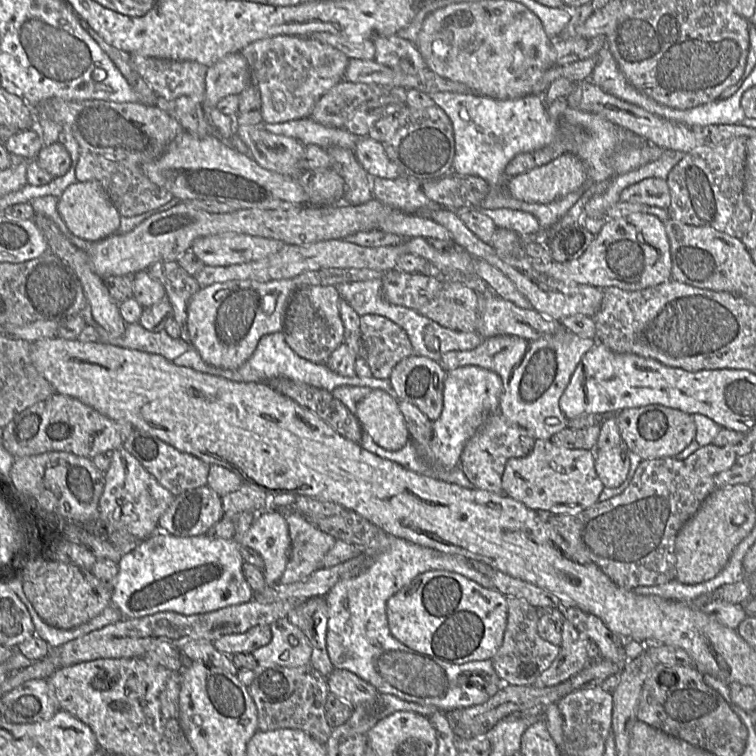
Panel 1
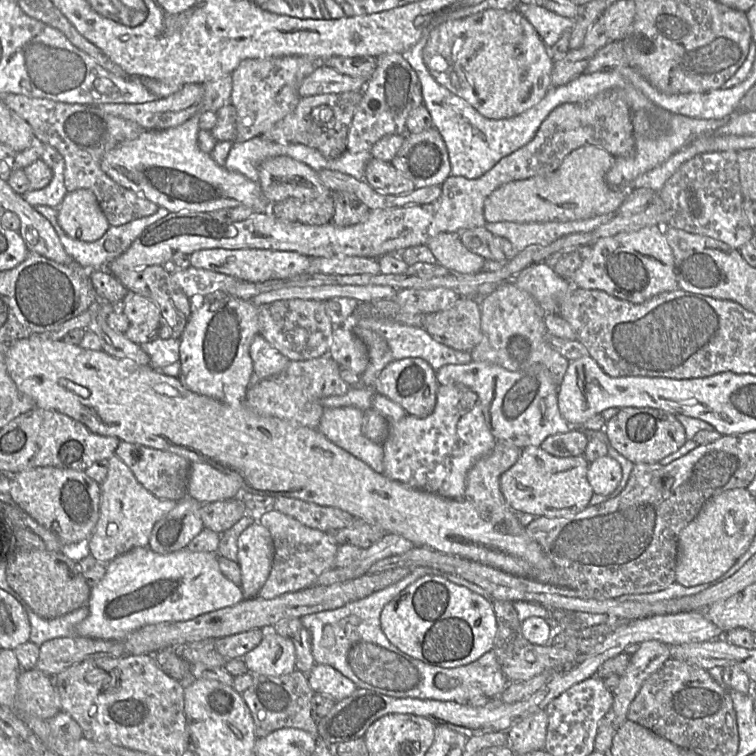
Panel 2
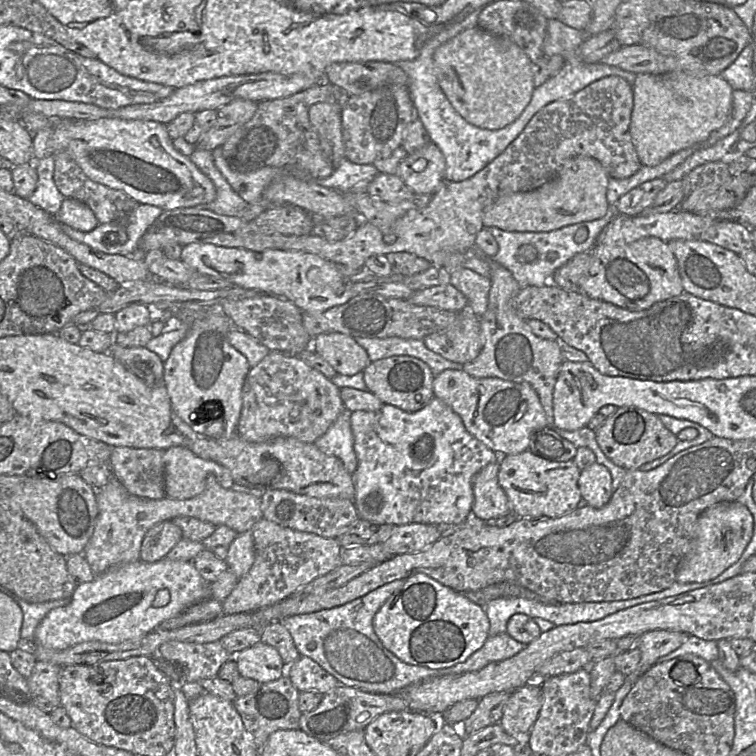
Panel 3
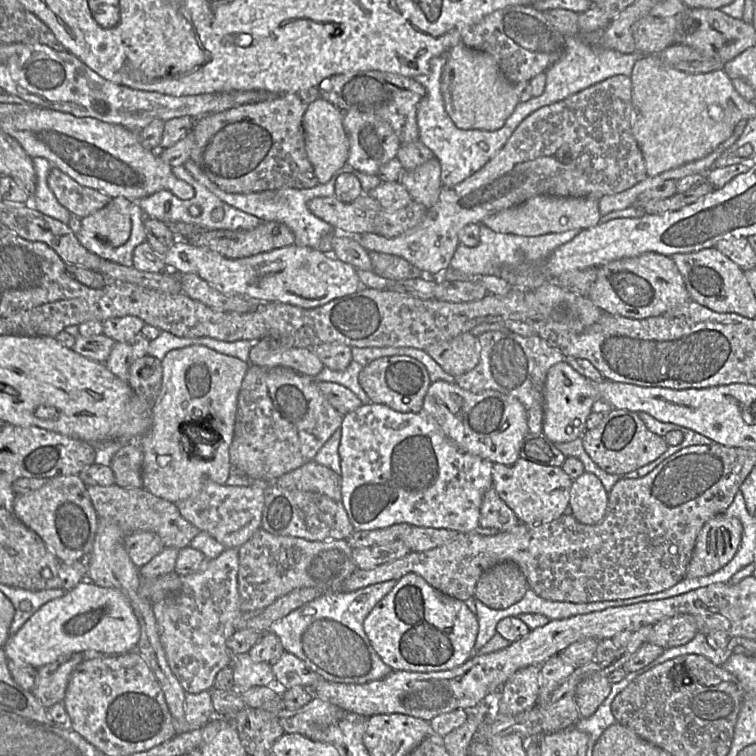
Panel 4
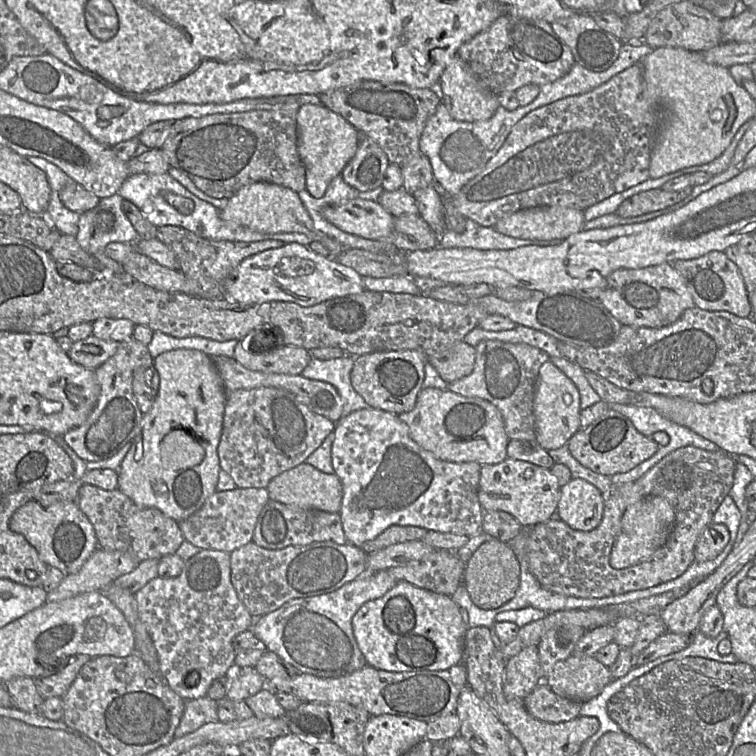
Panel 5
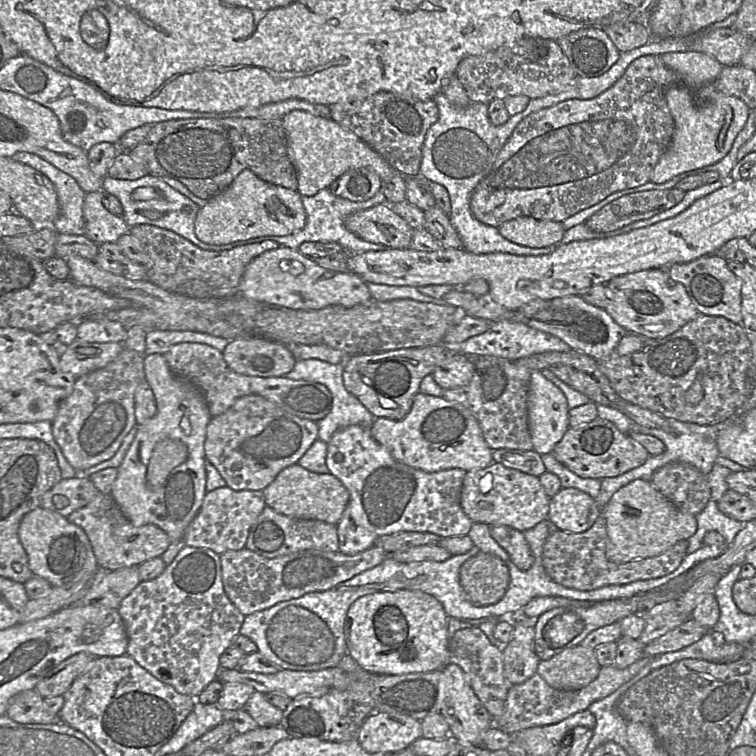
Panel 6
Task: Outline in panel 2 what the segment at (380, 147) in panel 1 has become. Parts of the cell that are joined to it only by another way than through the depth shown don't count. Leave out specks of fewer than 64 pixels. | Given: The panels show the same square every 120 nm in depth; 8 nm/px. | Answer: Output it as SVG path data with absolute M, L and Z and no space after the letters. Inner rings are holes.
M372 158L366 166L364 180L376 191L386 195L407 194L415 189L390 162Z

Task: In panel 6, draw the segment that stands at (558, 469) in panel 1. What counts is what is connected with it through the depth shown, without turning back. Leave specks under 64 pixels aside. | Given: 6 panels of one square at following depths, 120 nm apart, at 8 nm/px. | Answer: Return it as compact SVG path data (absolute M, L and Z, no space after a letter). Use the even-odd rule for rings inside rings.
M493 462L488 467L468 471L464 477L460 505L473 523L505 525L525 532L547 519L550 498L539 477Z

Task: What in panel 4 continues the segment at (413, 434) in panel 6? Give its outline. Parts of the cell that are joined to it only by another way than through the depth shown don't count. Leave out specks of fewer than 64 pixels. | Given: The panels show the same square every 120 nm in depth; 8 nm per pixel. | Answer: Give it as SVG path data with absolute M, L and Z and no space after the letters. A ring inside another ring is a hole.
M443 380L430 384L422 411L439 424L444 434L462 451L493 463L514 464L520 458L520 446L528 434L527 413L516 398L495 390L473 393Z

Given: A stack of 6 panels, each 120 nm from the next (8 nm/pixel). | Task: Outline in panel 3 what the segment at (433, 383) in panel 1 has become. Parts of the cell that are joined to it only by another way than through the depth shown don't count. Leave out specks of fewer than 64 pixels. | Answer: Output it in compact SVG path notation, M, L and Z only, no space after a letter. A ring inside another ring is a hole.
M395 355L383 358L363 370L364 382L368 390L384 404L400 408L406 412L416 412L427 406L434 398L433 381L435 376L422 360L408 355Z

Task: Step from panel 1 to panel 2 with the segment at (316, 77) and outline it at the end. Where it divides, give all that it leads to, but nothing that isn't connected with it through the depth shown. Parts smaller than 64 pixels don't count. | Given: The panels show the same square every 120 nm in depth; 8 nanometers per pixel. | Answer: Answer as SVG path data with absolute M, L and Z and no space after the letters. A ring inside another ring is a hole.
M305 56L246 59L231 73L230 102L236 109L235 141L244 142L262 135L298 105L302 81L314 72L319 61Z

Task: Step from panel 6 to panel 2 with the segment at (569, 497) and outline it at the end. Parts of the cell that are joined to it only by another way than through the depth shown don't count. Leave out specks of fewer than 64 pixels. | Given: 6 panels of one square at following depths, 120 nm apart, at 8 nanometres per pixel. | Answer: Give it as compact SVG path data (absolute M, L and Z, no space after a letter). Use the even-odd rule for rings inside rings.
M605 455L590 463L587 479L594 494L610 495L619 485L622 468L617 460Z

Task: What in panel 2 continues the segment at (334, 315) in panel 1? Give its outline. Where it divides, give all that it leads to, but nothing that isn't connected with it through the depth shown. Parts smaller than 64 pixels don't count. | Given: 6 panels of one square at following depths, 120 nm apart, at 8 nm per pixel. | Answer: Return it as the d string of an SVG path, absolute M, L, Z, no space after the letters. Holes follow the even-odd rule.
M285 299L259 306L259 335L291 361L303 361L328 355L335 326L326 313L324 302Z

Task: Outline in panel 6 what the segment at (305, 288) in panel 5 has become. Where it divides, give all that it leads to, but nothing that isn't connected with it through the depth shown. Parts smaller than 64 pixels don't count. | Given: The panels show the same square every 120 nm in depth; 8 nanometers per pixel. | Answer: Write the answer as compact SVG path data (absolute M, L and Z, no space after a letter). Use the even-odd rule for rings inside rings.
M281 246L262 253L247 265L239 285L239 294L270 307L305 311L332 305L351 308L372 300L366 282L358 275L322 268L297 249Z

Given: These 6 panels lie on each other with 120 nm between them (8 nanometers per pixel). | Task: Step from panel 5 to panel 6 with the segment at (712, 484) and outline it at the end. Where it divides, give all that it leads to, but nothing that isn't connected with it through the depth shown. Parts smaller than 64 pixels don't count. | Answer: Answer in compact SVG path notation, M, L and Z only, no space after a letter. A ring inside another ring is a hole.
M687 463L664 465L653 473L650 482L679 510L693 516L702 512L711 500L707 474ZM602 516L590 529L581 533L553 529L542 552L543 567L548 576L558 584L580 591L595 590L609 585L626 585L632 582L655 579L674 572L687 555L688 540L680 540L658 556L614 563L606 557L607 527Z

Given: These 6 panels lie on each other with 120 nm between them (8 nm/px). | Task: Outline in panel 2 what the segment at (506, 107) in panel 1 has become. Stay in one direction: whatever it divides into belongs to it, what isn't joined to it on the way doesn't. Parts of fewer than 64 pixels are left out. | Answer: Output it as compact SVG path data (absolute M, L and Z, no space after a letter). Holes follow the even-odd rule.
M426 27L420 40L402 55L418 75L423 104L431 115L433 126L439 131L446 144L453 176L462 176L467 179L481 177L502 158L529 143L550 112L564 103L582 103L604 91L614 91L622 95L633 114L644 112L655 121L656 113L665 110L652 103L617 71L602 71L592 74L583 73L565 85L550 87L536 105L519 115L506 119L488 119L467 101L440 85L430 73L424 62L423 51L431 30L432 28Z

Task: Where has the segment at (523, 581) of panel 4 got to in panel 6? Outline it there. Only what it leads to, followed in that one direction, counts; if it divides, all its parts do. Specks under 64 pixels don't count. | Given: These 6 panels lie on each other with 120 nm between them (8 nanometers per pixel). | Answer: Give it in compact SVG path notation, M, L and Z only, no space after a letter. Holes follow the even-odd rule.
M479 551L461 566L460 583L472 604L493 605L508 589L509 569L498 557Z

